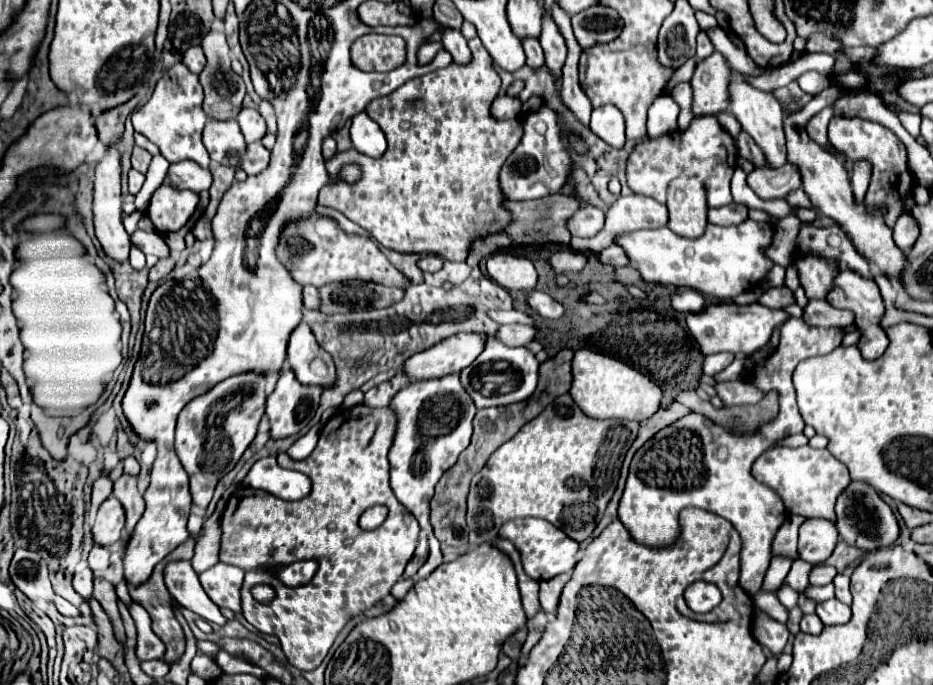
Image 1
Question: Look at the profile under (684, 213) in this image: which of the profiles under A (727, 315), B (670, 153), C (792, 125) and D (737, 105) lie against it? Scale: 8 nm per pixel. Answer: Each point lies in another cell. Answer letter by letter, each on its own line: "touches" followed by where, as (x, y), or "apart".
A: apart
B: touches (690, 176)
C: apart
D: apart

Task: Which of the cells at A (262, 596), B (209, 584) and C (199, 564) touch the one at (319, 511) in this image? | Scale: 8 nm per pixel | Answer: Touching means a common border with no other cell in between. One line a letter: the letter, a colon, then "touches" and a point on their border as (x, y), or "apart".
A: touches (266, 584)
B: touches (242, 581)
C: touches (220, 538)

